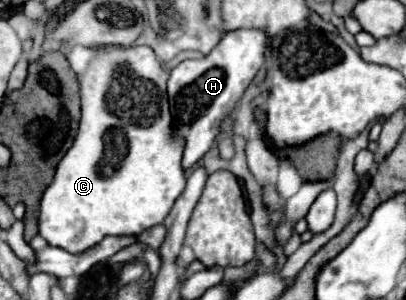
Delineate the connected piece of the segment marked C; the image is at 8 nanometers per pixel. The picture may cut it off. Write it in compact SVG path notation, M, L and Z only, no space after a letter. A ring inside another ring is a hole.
M145 45L97 47L95 51L97 55L79 77L81 125L75 143L57 165L55 177L43 193L39 213L39 235L43 235L49 245L69 253L81 253L97 245L107 235L141 235L143 231L163 223L173 203L185 189L185 169L181 167L185 147L181 147L181 139L173 139L173 127L169 127L169 71L163 69L153 49ZM121 111L139 111L139 115L133 121L131 113Z

